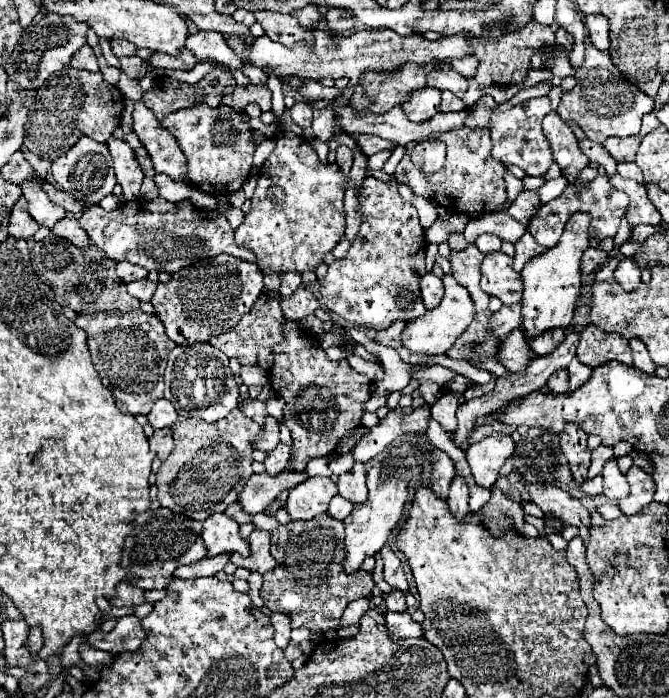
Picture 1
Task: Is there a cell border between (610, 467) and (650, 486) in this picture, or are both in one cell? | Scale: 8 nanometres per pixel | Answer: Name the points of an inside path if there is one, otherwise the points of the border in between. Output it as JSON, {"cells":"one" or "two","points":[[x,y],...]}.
{"cells":"two","points":[[618,504],[619,502],[622,502],[624,499],[626,499],[626,497],[630,494],[630,486],[625,475]]}

